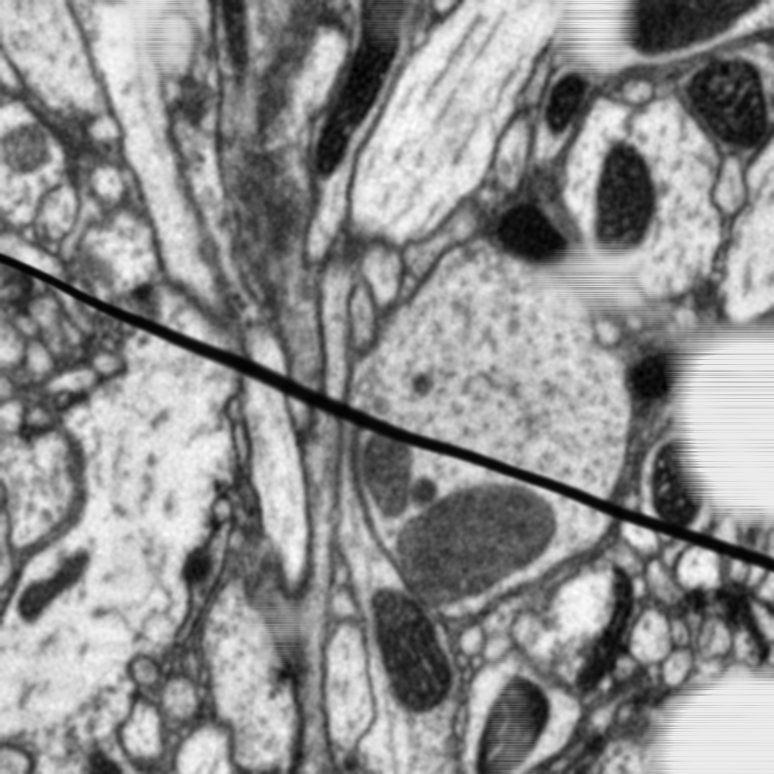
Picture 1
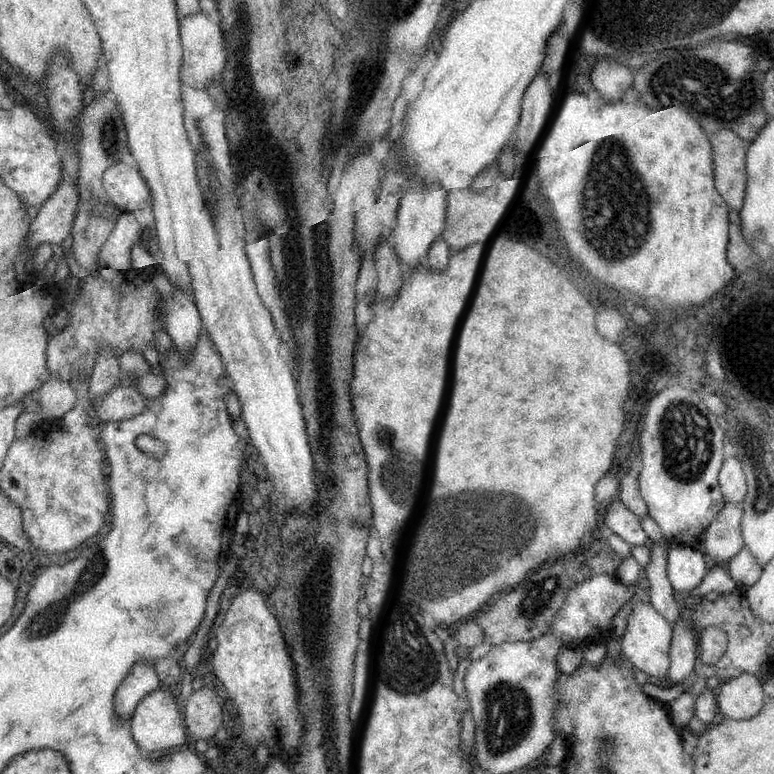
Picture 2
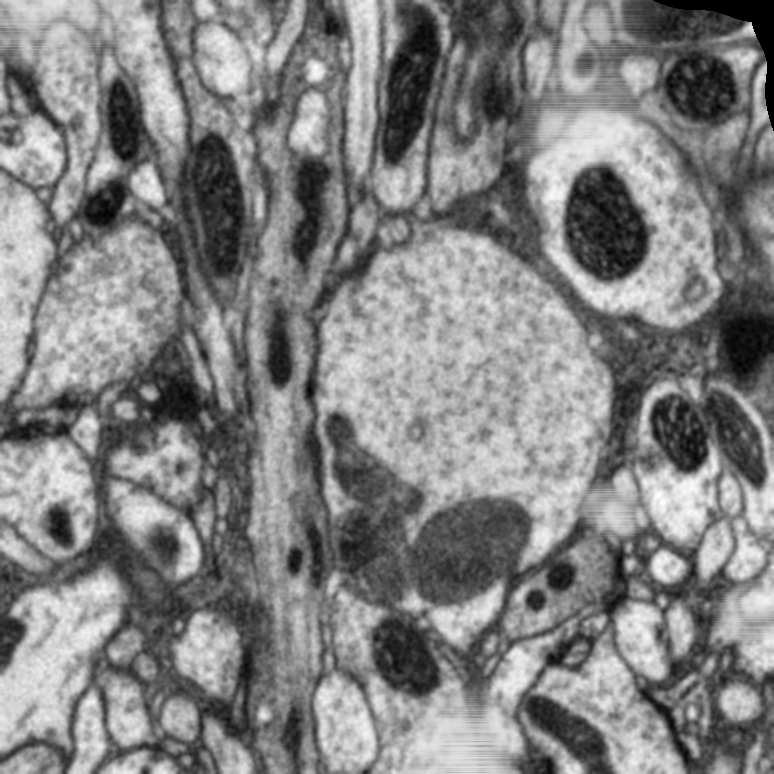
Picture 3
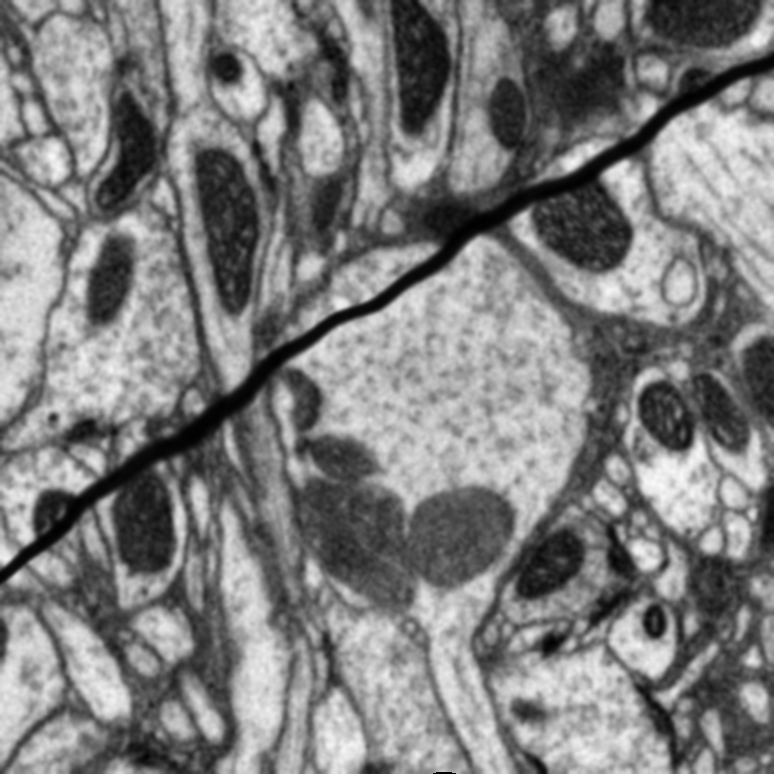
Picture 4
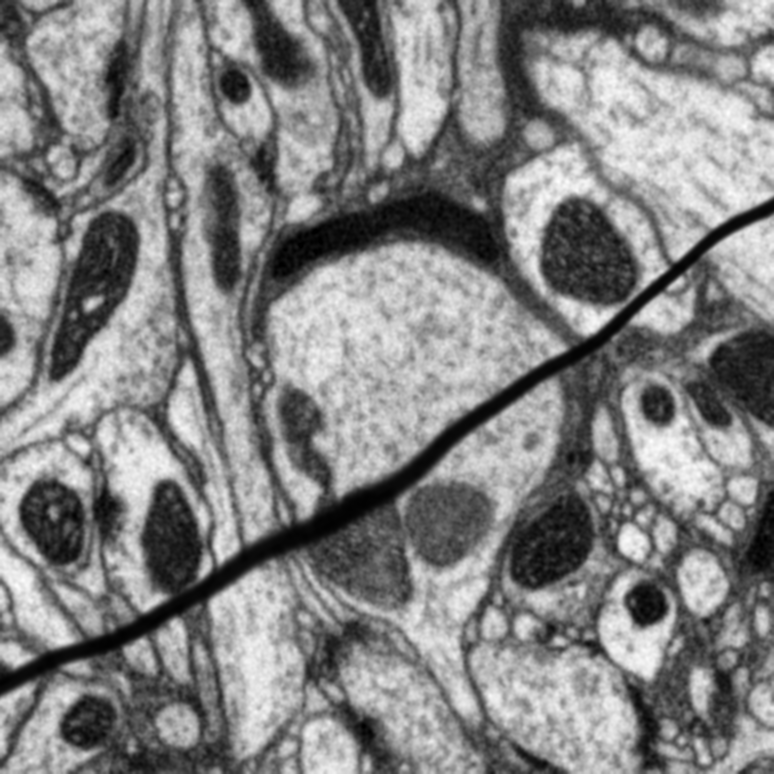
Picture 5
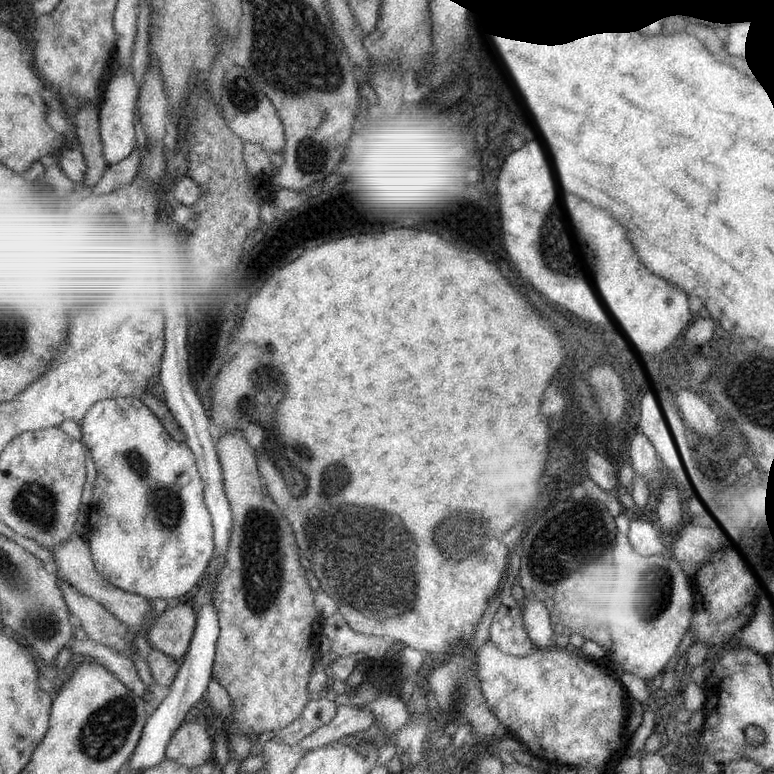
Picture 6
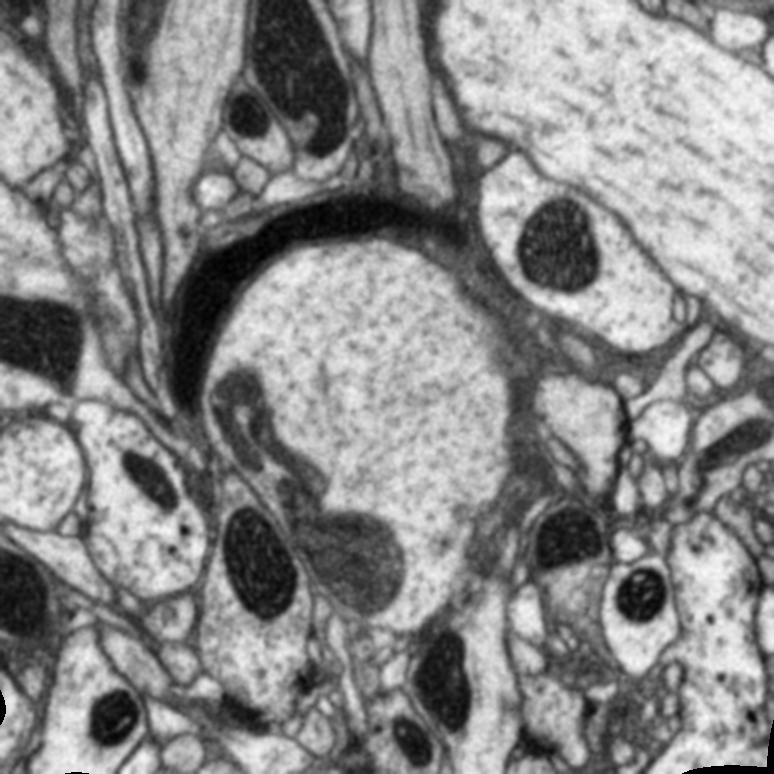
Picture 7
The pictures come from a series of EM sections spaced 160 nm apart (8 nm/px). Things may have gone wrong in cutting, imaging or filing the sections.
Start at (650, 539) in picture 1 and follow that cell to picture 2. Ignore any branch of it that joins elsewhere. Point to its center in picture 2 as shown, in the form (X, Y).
(620, 521)

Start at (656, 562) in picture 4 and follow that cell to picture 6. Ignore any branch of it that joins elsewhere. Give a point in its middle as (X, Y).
(645, 540)

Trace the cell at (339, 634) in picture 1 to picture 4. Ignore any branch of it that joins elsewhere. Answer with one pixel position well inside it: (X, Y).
(339, 741)

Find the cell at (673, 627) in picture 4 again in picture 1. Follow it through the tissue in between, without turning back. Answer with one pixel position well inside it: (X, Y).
(649, 641)

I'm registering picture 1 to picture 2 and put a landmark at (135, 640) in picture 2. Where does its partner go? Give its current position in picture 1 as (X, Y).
(115, 635)

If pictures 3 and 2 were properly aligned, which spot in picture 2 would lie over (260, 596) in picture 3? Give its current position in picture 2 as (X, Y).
(287, 598)

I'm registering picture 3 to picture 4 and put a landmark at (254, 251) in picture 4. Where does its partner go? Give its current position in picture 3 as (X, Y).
(247, 241)

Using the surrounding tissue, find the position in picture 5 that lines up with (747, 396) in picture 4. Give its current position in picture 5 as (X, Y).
(746, 394)

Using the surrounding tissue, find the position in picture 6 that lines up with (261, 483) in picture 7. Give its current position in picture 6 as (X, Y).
(266, 480)

